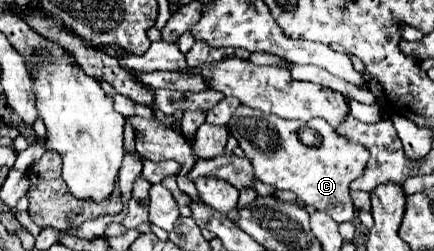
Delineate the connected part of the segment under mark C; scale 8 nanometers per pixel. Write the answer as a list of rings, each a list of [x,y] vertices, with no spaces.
[[[239,106],[229,120],[233,136],[249,158],[255,178],[277,190],[291,190],[307,206],[329,214],[337,224],[355,218],[355,206],[349,196],[349,184],[361,176],[369,160],[369,152],[355,142],[339,136],[325,120],[315,118],[307,124],[297,120],[281,120],[265,116],[247,106]]]

